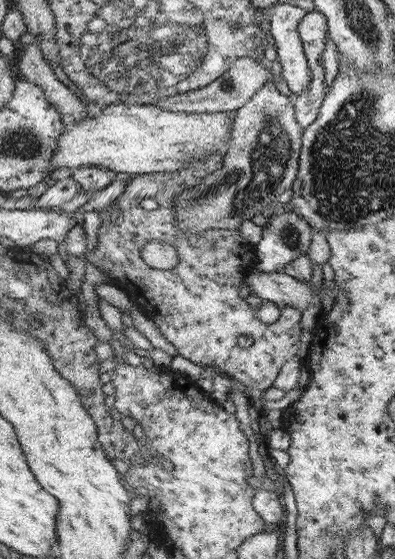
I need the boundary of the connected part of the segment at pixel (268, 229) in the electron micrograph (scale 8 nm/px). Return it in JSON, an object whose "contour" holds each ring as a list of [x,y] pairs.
{"contour":[[[279,208],[263,226],[262,237],[255,244],[255,268],[278,271],[292,259],[306,255],[312,240],[311,228],[294,211]]]}

